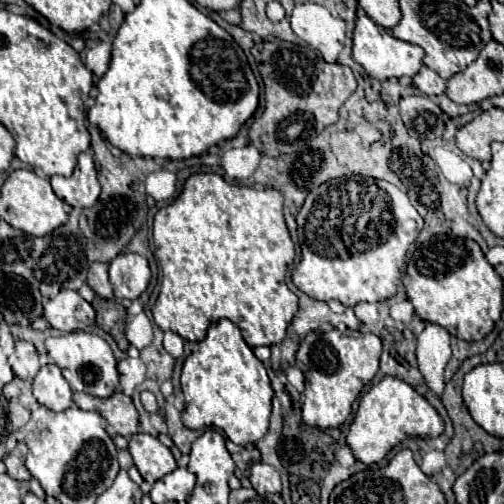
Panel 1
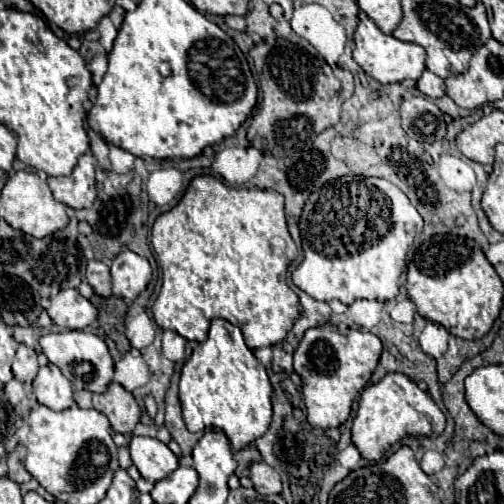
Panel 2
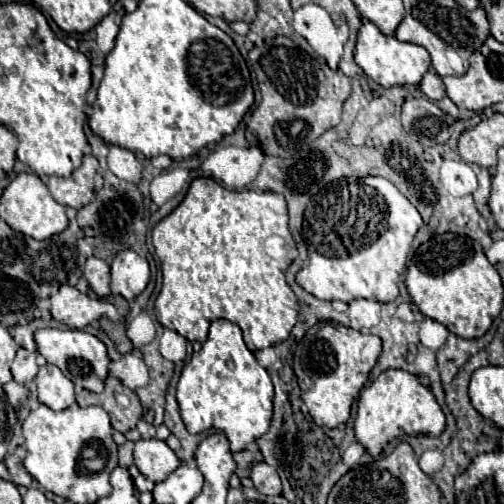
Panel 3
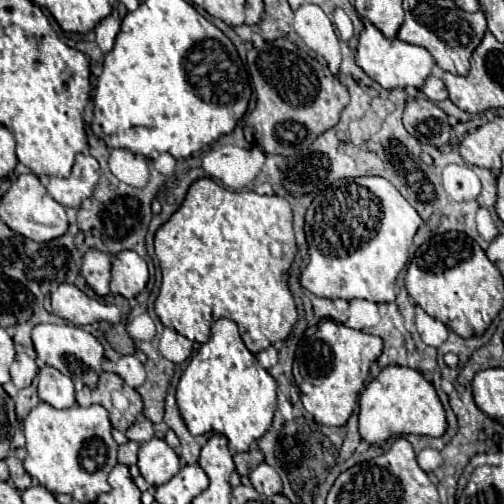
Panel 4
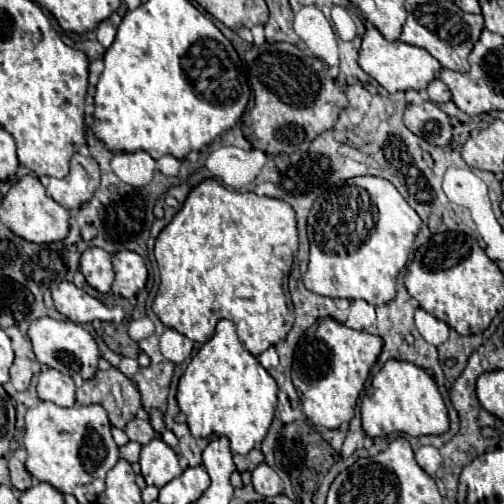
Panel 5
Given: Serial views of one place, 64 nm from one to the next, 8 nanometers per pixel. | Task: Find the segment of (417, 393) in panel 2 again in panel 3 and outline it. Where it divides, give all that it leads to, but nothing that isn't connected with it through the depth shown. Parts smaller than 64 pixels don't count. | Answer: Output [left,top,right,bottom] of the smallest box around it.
[354,368,446,456]

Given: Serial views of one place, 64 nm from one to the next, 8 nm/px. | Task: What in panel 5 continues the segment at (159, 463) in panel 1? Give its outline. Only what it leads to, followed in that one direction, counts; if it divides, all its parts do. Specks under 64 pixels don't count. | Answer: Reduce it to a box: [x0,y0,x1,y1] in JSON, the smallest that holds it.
[140,438,182,488]

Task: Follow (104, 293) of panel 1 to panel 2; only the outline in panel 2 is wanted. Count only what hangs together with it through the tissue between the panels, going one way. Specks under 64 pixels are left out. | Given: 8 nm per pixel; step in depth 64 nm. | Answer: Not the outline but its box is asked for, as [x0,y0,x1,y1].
[86,260,112,296]

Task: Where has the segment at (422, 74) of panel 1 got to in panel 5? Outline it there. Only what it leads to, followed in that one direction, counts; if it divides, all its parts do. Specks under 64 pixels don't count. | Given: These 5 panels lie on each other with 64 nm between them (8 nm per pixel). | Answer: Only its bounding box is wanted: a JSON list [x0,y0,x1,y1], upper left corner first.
[428,80,452,104]

